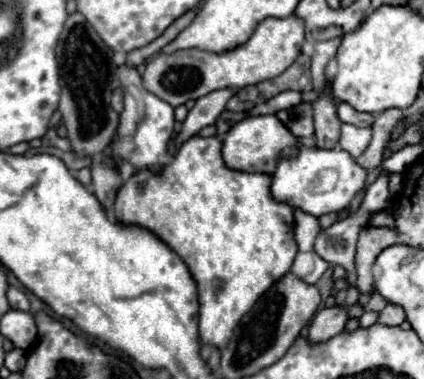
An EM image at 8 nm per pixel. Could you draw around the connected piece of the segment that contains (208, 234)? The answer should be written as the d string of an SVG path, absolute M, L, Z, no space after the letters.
M192 136L182 144L172 164L164 166L160 174L138 172L118 190L114 202L114 218L126 226L140 226L158 236L164 244L174 250L198 284L200 302L200 342L222 350L232 338L234 328L240 318L252 310L260 294L290 272L292 262L298 254L298 244L294 240L294 210L288 204L280 204L270 196L270 176L268 174L248 174L228 170L220 156L220 138L200 138Z

